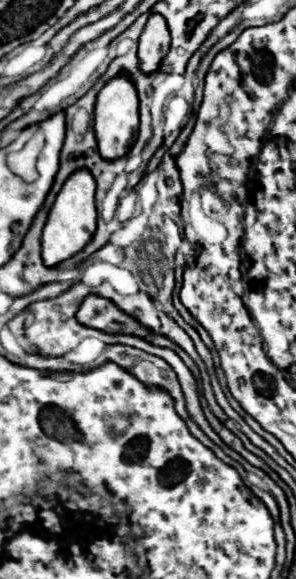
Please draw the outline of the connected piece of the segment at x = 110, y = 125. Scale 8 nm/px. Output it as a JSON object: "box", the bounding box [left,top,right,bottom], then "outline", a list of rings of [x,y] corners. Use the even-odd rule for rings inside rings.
{"box":[95,76,139,160],"outline":[[[117,76],[117,80],[109,80],[105,88],[97,96],[95,104],[95,138],[99,146],[99,154],[103,160],[119,160],[127,156],[131,146],[137,140],[137,128],[139,128],[139,100],[133,84],[125,80],[125,76]]]}

